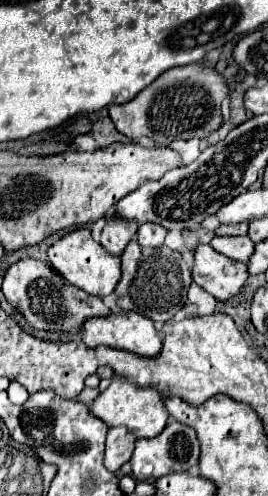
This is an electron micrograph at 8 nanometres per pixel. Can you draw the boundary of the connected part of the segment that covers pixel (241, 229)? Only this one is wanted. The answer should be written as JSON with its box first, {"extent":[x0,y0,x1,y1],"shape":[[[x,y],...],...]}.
{"extent":[216,223,248,235],"shape":[[[238,223],[238,225],[220,225],[216,229],[216,235],[246,235],[248,233],[248,223]]]}

